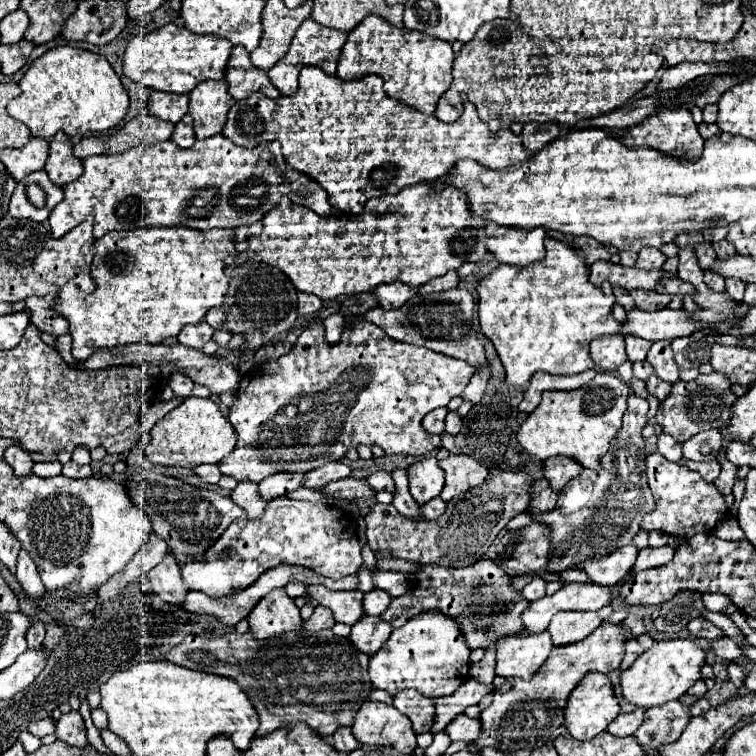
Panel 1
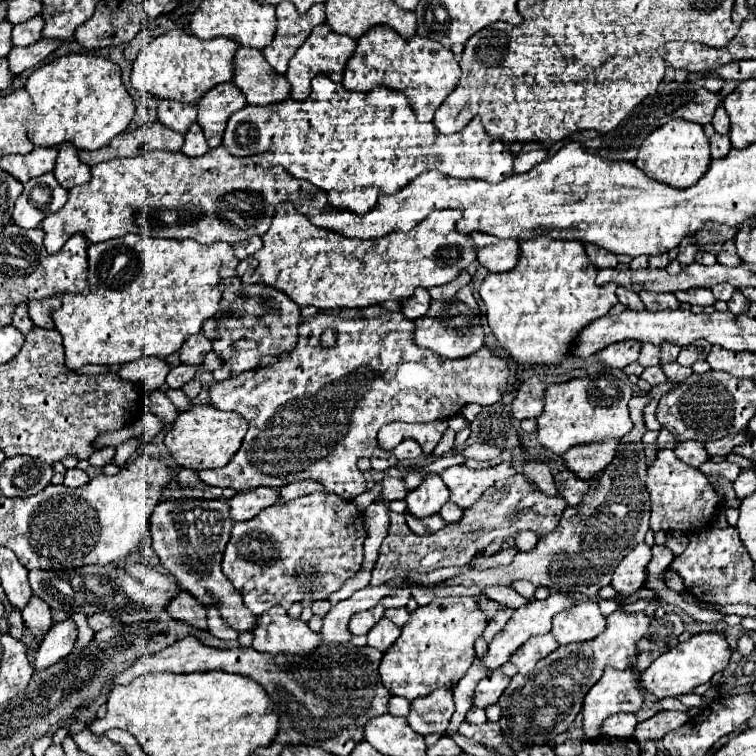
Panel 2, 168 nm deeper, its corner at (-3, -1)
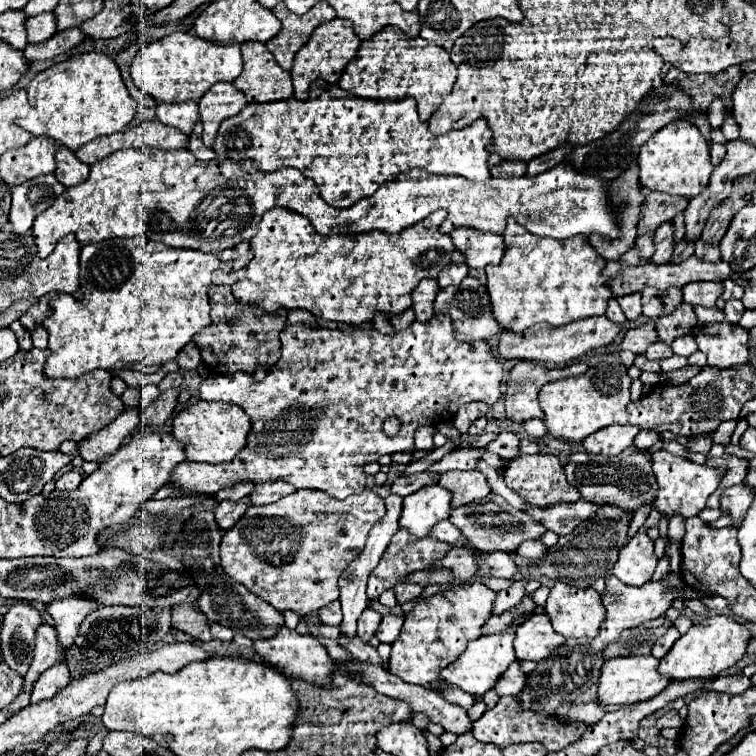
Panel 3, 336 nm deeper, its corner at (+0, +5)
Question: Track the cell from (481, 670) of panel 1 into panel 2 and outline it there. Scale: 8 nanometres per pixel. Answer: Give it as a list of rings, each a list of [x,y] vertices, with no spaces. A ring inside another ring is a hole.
[[[510,608],[500,610],[500,612],[498,612],[490,622],[488,622],[488,626],[486,626],[484,634],[482,634],[482,636],[484,636],[484,640],[486,640],[486,642],[490,642],[490,640],[492,640],[492,636],[504,628],[504,624],[510,620],[510,616],[512,616],[512,610],[510,610]]]

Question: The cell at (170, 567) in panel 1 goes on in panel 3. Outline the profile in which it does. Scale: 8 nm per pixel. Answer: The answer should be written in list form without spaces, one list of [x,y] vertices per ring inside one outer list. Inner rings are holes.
[[[179,604],[173,608],[173,628],[191,634],[195,640],[211,640],[207,618],[191,604]]]

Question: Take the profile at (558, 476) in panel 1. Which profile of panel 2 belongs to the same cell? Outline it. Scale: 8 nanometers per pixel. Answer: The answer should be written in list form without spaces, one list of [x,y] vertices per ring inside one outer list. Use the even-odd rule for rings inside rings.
[[[610,438],[606,442],[598,442],[590,446],[574,446],[562,458],[572,474],[576,474],[582,480],[590,480],[594,478],[594,474],[598,474],[610,464],[610,460],[616,454],[616,446],[618,440]]]

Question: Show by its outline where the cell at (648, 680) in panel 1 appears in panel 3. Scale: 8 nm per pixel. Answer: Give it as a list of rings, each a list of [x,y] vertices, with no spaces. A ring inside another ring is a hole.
[[[709,616],[701,624],[693,624],[689,632],[685,632],[677,642],[675,648],[667,652],[667,656],[659,664],[659,672],[667,674],[675,680],[685,678],[713,678],[719,676],[723,670],[735,666],[751,640],[751,630],[739,622],[735,622],[731,616]]]

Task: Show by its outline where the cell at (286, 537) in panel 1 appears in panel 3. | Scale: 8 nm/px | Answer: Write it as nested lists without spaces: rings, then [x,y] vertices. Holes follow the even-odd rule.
[[[297,490],[295,494],[289,494],[287,498],[281,498],[275,504],[251,506],[239,520],[239,524],[235,524],[235,528],[223,534],[221,568],[235,582],[243,584],[249,592],[263,598],[279,612],[295,610],[299,614],[309,614],[339,598],[337,580],[341,572],[351,560],[355,560],[355,556],[359,556],[369,530],[377,524],[377,520],[383,518],[383,514],[383,498],[379,498],[373,490],[349,496],[347,500],[335,500],[319,490]]]

